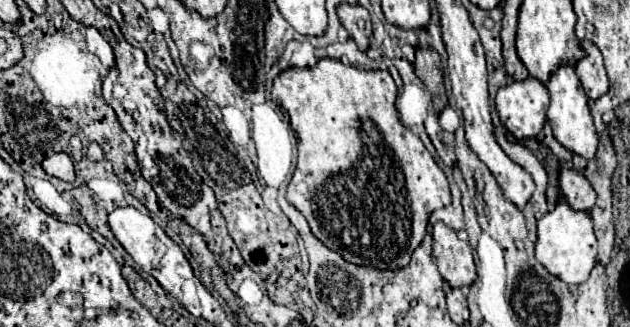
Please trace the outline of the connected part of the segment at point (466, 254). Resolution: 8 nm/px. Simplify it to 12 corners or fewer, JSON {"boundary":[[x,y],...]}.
{"boundary":[[433,225],[433,259],[453,287],[475,283],[473,249]]}

